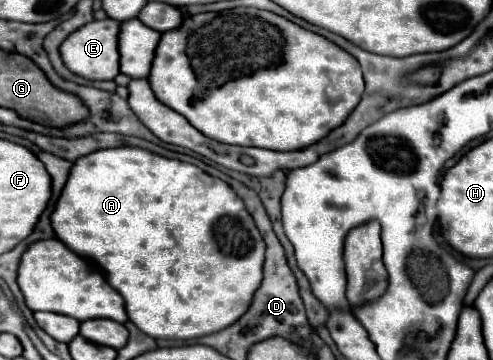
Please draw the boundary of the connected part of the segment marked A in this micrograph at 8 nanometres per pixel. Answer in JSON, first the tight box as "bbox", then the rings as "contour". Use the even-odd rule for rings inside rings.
{"bbox":[50,146,264,340],"contour":[[[134,146],[106,148],[106,150],[98,150],[94,154],[86,154],[86,156],[78,158],[78,162],[74,162],[74,166],[70,170],[68,182],[62,188],[62,194],[56,202],[56,208],[54,208],[52,216],[50,216],[50,222],[52,222],[52,228],[58,236],[58,240],[62,240],[66,246],[70,246],[70,250],[74,254],[80,254],[82,258],[96,262],[104,270],[104,276],[106,276],[108,284],[124,298],[128,318],[136,324],[138,330],[142,330],[144,334],[148,334],[152,338],[190,340],[190,338],[200,338],[200,336],[224,330],[226,326],[232,326],[248,310],[248,306],[252,302],[252,296],[254,296],[254,292],[258,290],[258,286],[262,282],[264,240],[262,240],[262,234],[258,232],[258,228],[254,226],[254,220],[248,214],[240,196],[226,182],[202,172],[194,164],[186,164],[186,162],[180,162],[180,160],[170,160],[170,158],[152,154],[144,148],[134,148]],[[224,216],[226,216],[226,242],[222,238],[222,228],[218,226]]]}

